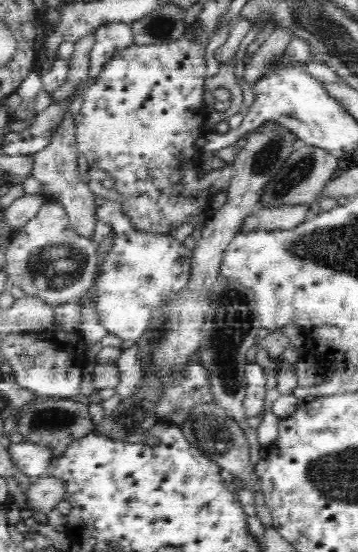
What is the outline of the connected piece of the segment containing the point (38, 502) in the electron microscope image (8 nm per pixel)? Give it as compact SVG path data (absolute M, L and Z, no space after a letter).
M46 475L32 480L27 490L27 502L33 510L38 510L47 515L53 511L58 503L63 501L64 483L55 476Z

